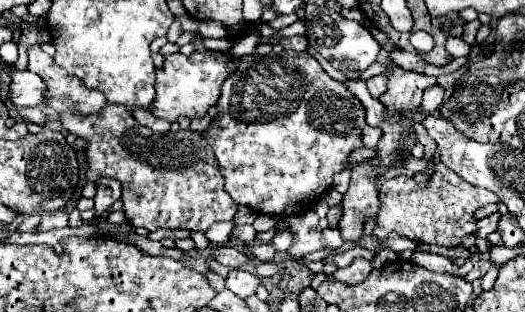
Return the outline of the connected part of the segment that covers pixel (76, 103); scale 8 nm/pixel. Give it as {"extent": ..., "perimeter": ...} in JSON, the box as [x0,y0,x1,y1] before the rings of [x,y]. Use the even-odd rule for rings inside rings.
{"extent":[29,44,107,116],"perimeter":[[[39,44],[29,48],[29,66],[31,72],[39,74],[47,84],[47,94],[51,100],[51,108],[59,114],[73,112],[77,116],[97,114],[107,106],[107,98],[99,94],[99,90],[87,90],[79,78],[67,74],[53,62],[51,56],[47,56]]]}

